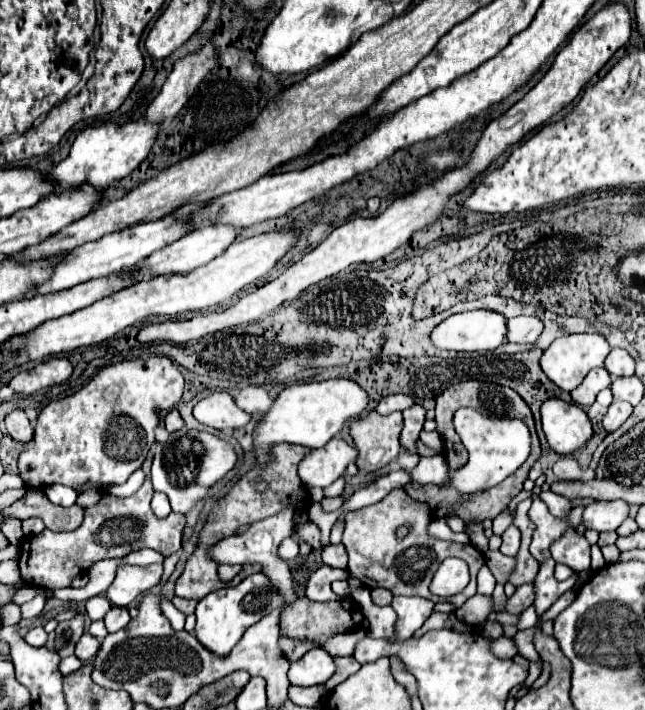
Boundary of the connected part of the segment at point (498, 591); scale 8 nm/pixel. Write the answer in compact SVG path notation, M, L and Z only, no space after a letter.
M501 585L495 587L495 591L493 591L493 595L491 595L491 601L493 601L493 611L495 611L495 613L501 613L501 611L505 609L507 595L503 593L503 587L501 587Z

